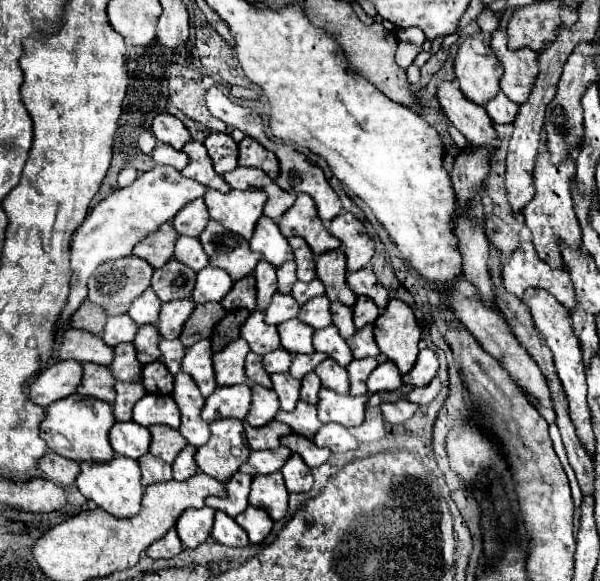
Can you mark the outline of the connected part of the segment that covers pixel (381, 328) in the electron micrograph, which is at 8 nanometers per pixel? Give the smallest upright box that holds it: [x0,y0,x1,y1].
[374,299,420,375]

